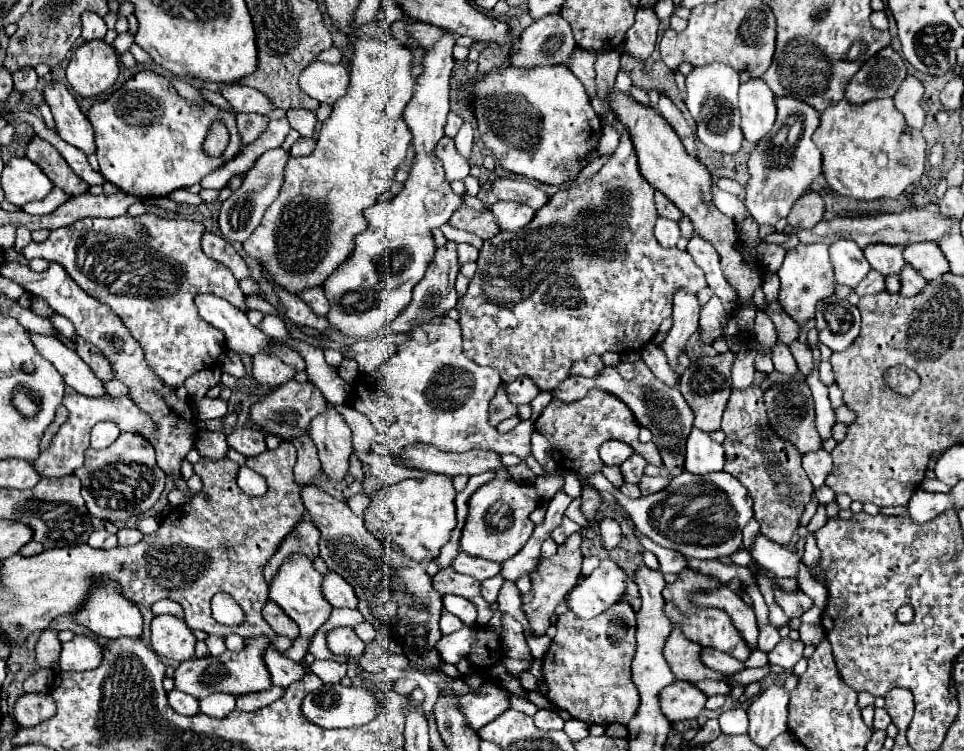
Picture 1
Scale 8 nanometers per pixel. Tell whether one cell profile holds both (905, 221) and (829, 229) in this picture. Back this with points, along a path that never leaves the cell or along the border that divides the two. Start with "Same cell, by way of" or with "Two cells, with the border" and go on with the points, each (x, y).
Same cell, by way of (867, 224)

